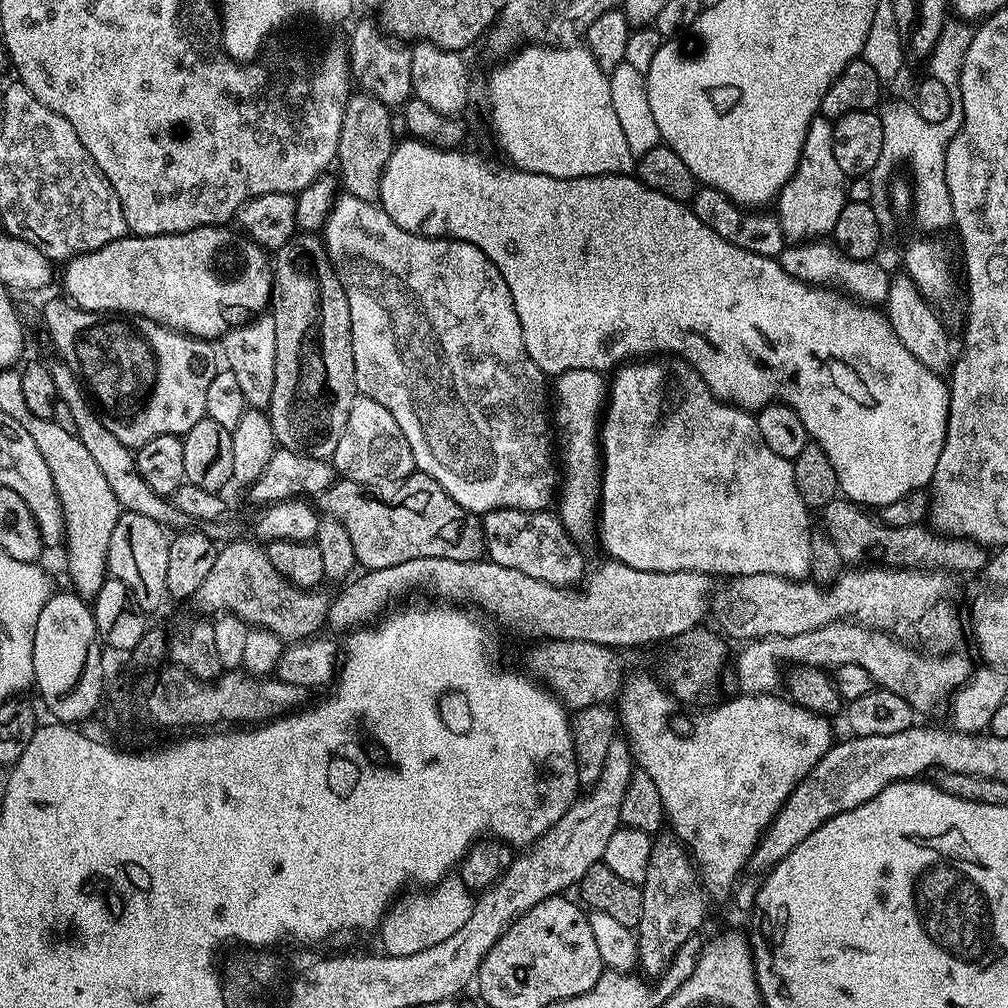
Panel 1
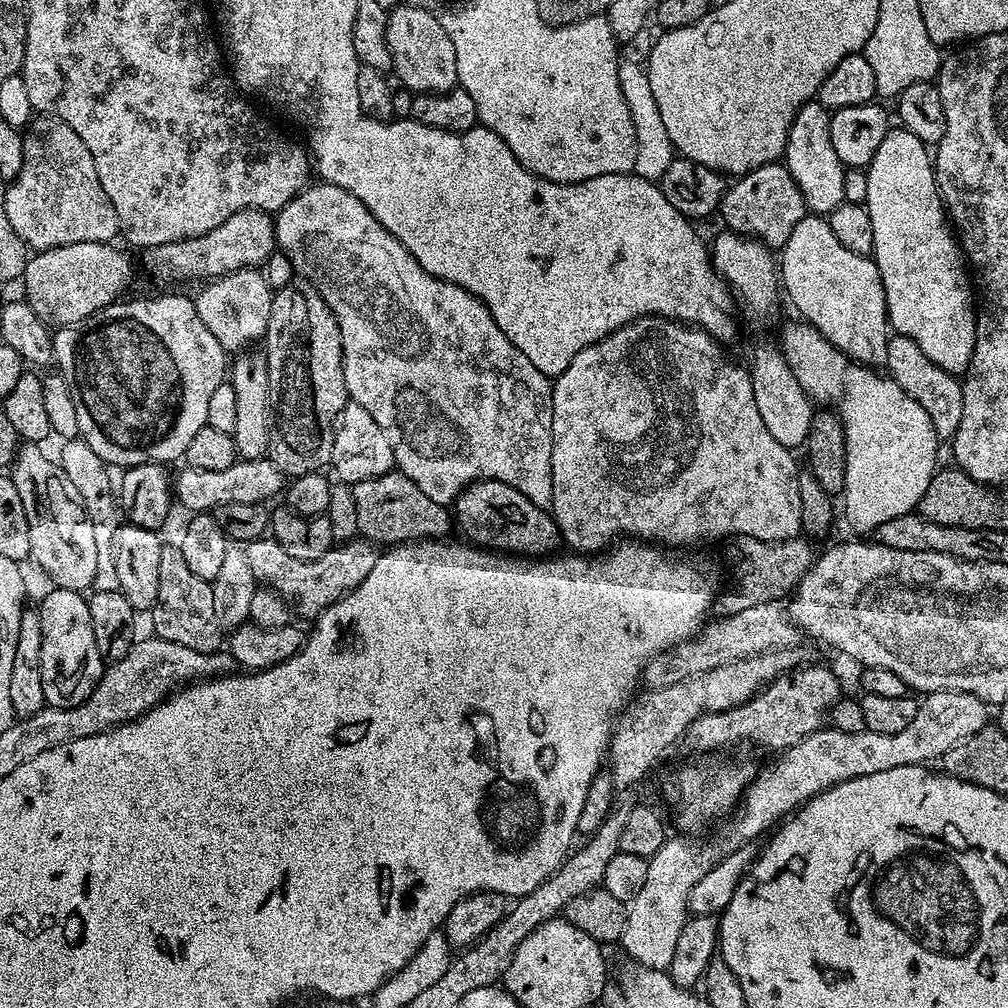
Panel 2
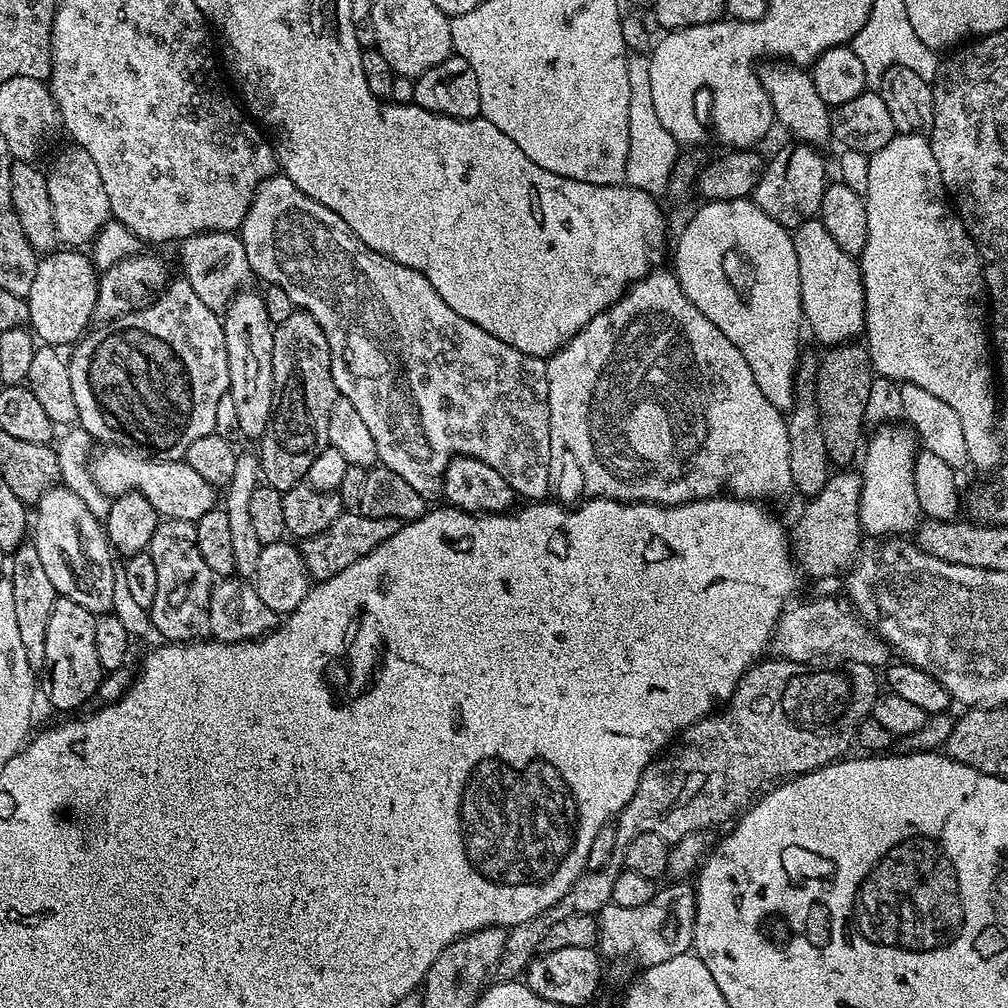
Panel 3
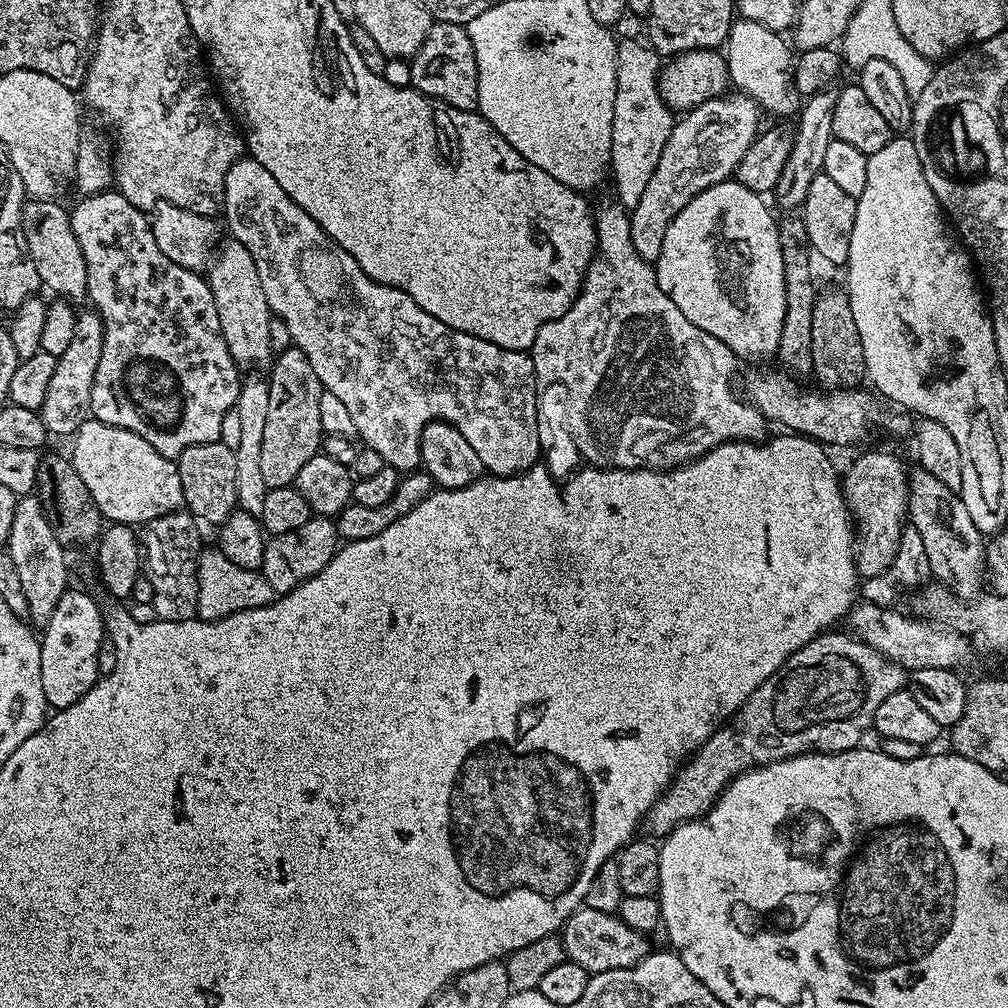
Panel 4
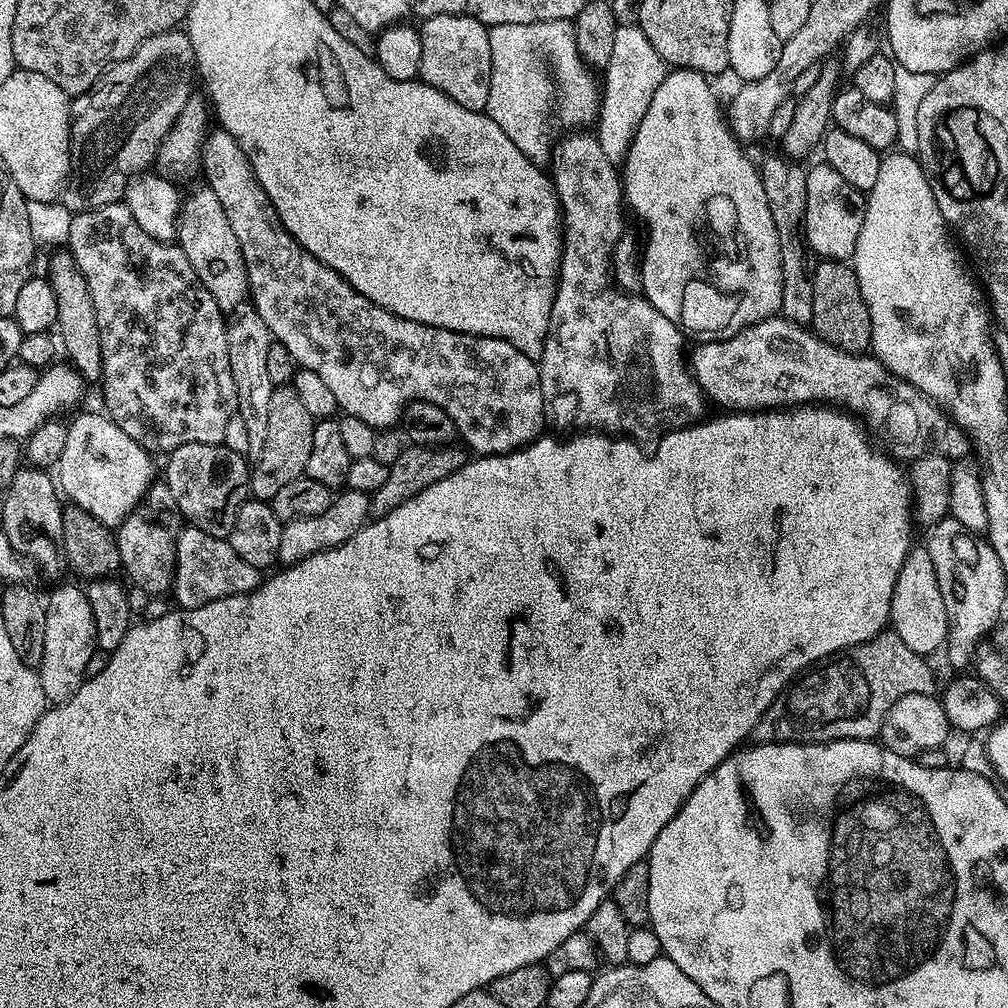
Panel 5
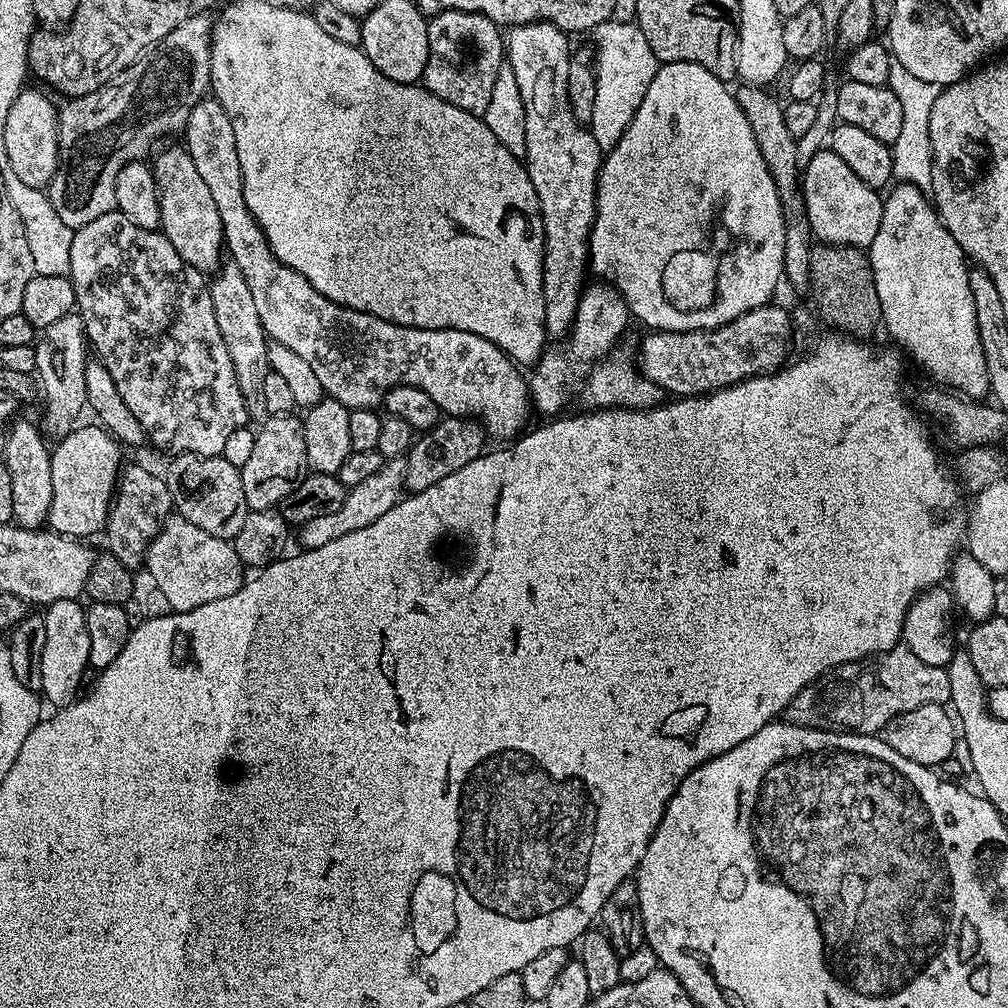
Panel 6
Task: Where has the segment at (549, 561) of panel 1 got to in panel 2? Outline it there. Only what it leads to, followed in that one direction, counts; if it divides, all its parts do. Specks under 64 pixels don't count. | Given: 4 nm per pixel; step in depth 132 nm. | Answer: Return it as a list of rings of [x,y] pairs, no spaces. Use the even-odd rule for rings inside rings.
[[[476,480],[460,491],[454,501],[454,524],[469,536],[467,539],[473,545],[496,554],[544,558],[555,553],[555,548],[562,544],[551,511],[534,506],[534,502],[514,490],[514,486],[506,486],[506,482],[497,480]]]

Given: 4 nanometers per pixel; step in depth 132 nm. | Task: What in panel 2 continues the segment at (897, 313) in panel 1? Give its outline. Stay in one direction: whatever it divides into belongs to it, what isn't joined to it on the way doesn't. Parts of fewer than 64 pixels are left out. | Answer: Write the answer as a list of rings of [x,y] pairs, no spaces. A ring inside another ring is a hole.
[[[893,335],[888,350],[887,375],[898,382],[898,386],[902,386],[902,390],[906,390],[906,394],[910,394],[910,398],[914,398],[914,402],[918,402],[918,406],[926,410],[926,414],[930,414],[930,422],[934,422],[937,437],[944,442],[951,441],[952,435],[958,430],[958,422],[962,422],[963,383],[953,373],[930,362],[930,358],[926,358],[926,354],[922,354],[922,350],[918,350],[918,346],[910,338]]]

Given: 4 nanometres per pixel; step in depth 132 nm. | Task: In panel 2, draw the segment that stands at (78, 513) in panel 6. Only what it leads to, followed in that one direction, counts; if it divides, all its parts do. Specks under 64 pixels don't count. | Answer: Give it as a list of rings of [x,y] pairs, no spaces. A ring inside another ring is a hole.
[[[267,458],[263,460],[241,460],[226,466],[226,470],[198,470],[185,467],[184,472],[175,473],[174,496],[184,508],[189,508],[192,514],[208,514],[213,510],[233,504],[246,502],[247,504],[264,504],[271,496],[281,495],[286,484],[286,477],[274,462]]]

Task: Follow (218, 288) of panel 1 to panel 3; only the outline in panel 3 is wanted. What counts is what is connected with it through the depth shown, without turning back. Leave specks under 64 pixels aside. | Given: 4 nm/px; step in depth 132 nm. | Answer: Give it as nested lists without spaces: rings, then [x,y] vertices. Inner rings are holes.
[[[53,250],[37,259],[34,283],[27,294],[28,324],[37,341],[45,345],[75,345],[89,331],[93,323],[95,298],[99,286],[98,269],[80,250]]]

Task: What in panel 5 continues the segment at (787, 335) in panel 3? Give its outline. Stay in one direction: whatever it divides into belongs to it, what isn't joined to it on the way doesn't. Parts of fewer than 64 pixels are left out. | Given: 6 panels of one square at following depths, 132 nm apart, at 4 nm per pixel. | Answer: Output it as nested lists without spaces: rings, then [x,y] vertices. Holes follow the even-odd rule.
[[[677,68],[669,71],[664,77],[662,86],[654,90],[654,98],[650,102],[650,110],[646,110],[642,122],[638,122],[638,130],[632,139],[632,145],[628,151],[628,157],[622,165],[622,187],[624,198],[629,209],[636,208],[640,216],[644,216],[648,222],[648,244],[643,247],[643,262],[641,264],[641,282],[639,287],[642,295],[670,322],[680,325],[681,329],[689,337],[697,336],[697,341],[728,340],[734,334],[738,334],[743,328],[751,324],[757,324],[763,320],[769,320],[777,315],[782,306],[782,258],[778,246],[778,234],[774,226],[774,218],[770,214],[770,206],[766,202],[766,190],[762,190],[762,178],[759,167],[743,152],[741,141],[732,135],[731,128],[726,123],[722,104],[716,101],[712,93],[709,77],[702,72],[695,72],[689,68]]]

